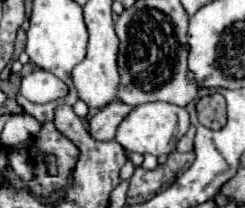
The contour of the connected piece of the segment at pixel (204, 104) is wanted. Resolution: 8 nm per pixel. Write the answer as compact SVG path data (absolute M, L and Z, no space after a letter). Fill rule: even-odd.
M215 93L215 95L201 97L197 103L197 115L199 115L201 125L205 125L209 129L221 129L227 123L223 95Z

